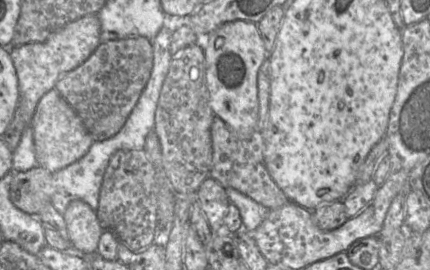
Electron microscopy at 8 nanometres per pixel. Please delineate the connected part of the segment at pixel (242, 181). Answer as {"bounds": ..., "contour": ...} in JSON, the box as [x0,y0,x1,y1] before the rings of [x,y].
{"bounds":[210,57,291,210],"contour":[[[267,57],[258,72],[258,125],[248,139],[239,139],[219,117],[213,119],[211,134],[213,146],[210,178],[217,180],[224,188],[232,187],[252,198],[269,210],[278,209],[291,202],[271,177],[265,162],[265,129],[269,116],[271,94],[271,57]]]}

